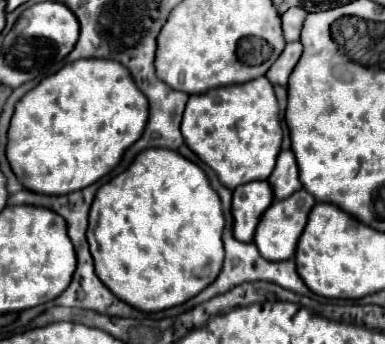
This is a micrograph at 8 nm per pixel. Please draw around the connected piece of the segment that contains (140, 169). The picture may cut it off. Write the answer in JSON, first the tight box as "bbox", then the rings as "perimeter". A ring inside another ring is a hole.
{"bbox":[87,149,225,311],"perimeter":[[[149,149],[137,155],[133,165],[103,185],[89,213],[87,241],[95,259],[97,277],[117,295],[117,299],[139,311],[163,311],[181,305],[201,293],[221,273],[225,217],[217,191],[209,185],[201,167],[181,157],[177,151]]]}

